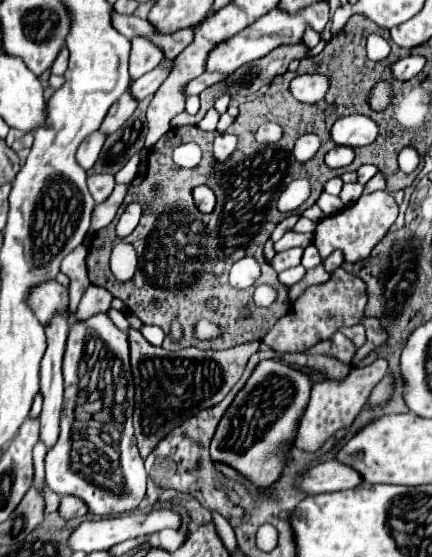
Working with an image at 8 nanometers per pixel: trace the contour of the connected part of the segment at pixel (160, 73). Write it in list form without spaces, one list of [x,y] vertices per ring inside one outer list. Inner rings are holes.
[[[160,62],[154,70],[150,70],[148,74],[144,74],[142,78],[134,80],[130,84],[130,92],[132,96],[136,96],[136,100],[144,100],[146,96],[156,94],[156,90],[160,88],[160,84],[166,80],[166,76],[170,74],[170,66],[172,62]]]

